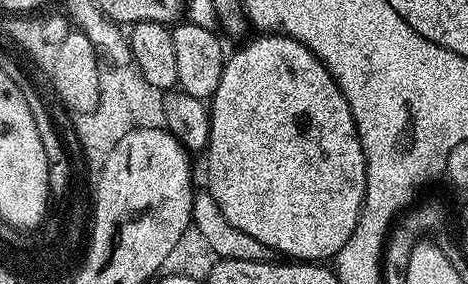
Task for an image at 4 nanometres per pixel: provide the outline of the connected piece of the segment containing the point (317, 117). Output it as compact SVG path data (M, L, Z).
M258 33L251 43L246 43L234 56L227 58L222 64L222 76L216 93L208 103L210 112L210 145L205 152L206 183L208 193L220 205L220 213L240 233L248 233L248 237L256 237L260 245L268 245L279 256L289 257L294 261L330 261L338 250L352 237L352 229L356 229L356 221L362 212L362 202L366 192L366 162L364 149L360 145L360 137L356 129L356 121L352 117L352 109L348 109L348 101L344 93L340 93L340 85L328 73L324 64L300 41L287 35L277 33Z

